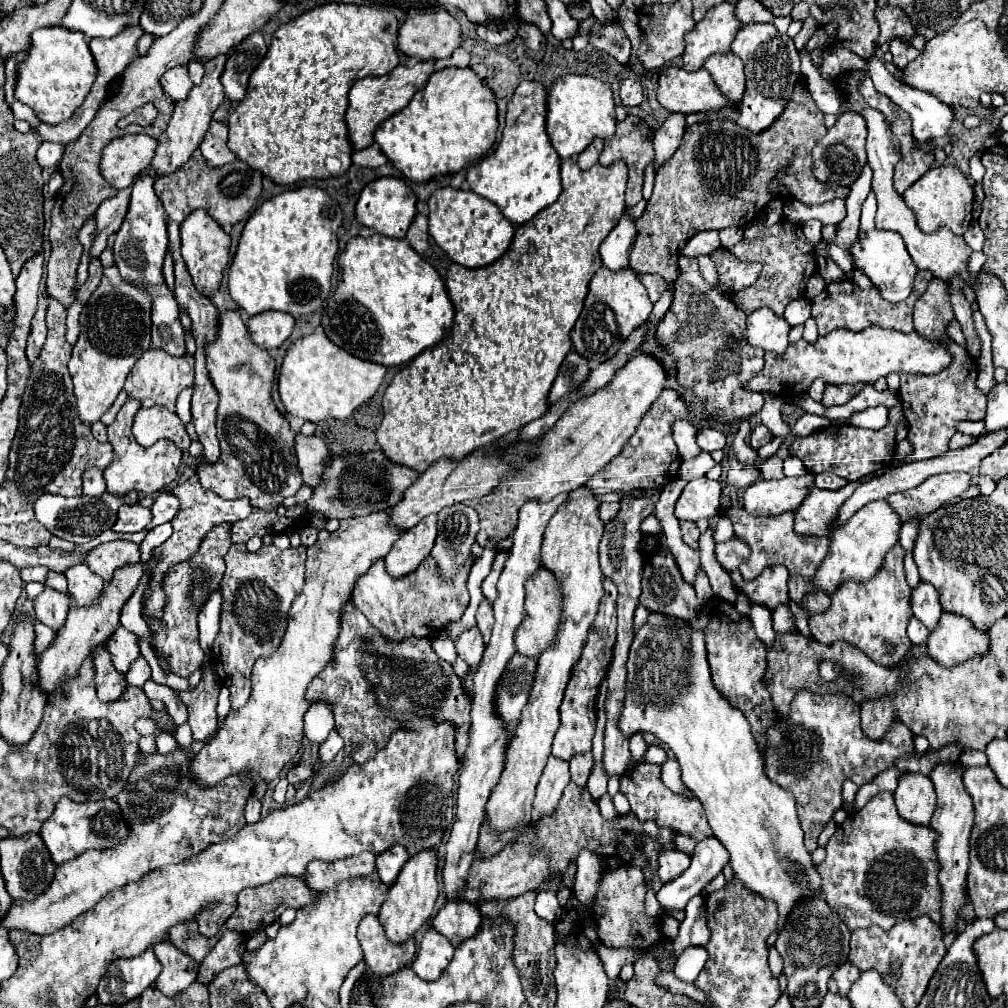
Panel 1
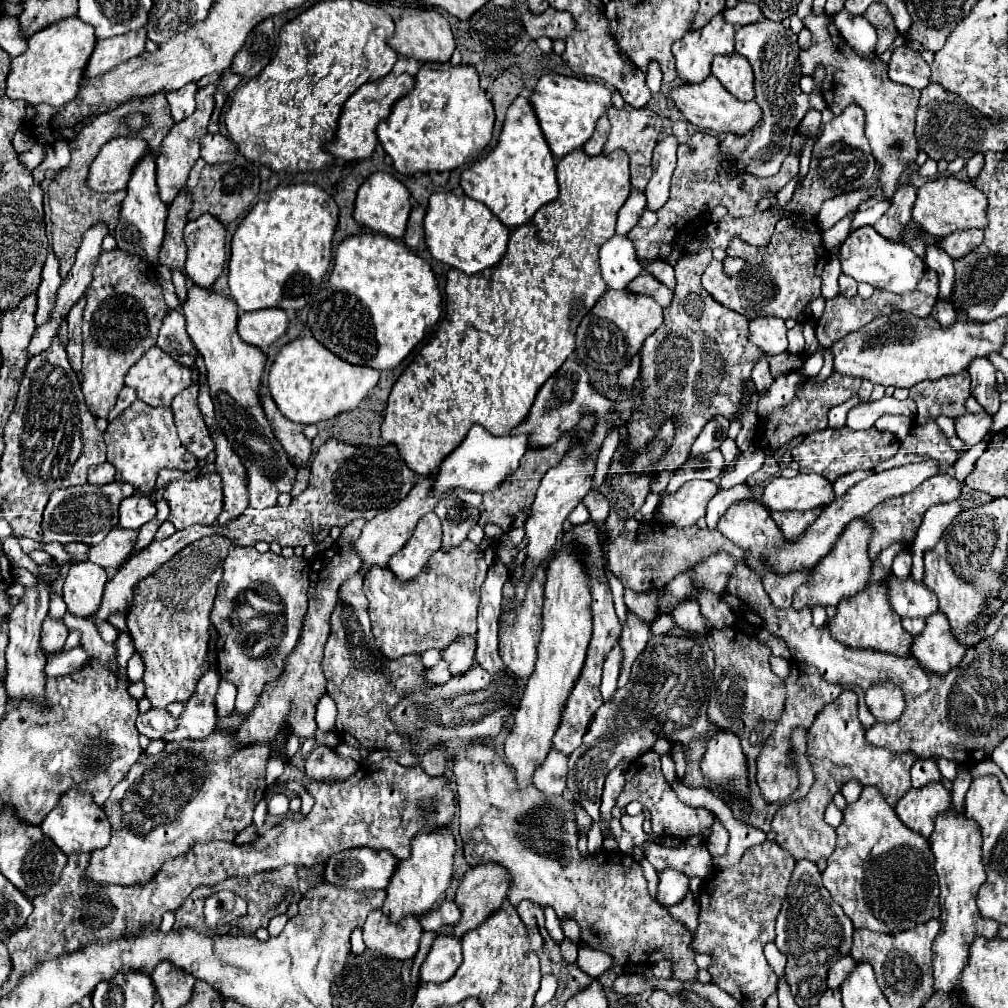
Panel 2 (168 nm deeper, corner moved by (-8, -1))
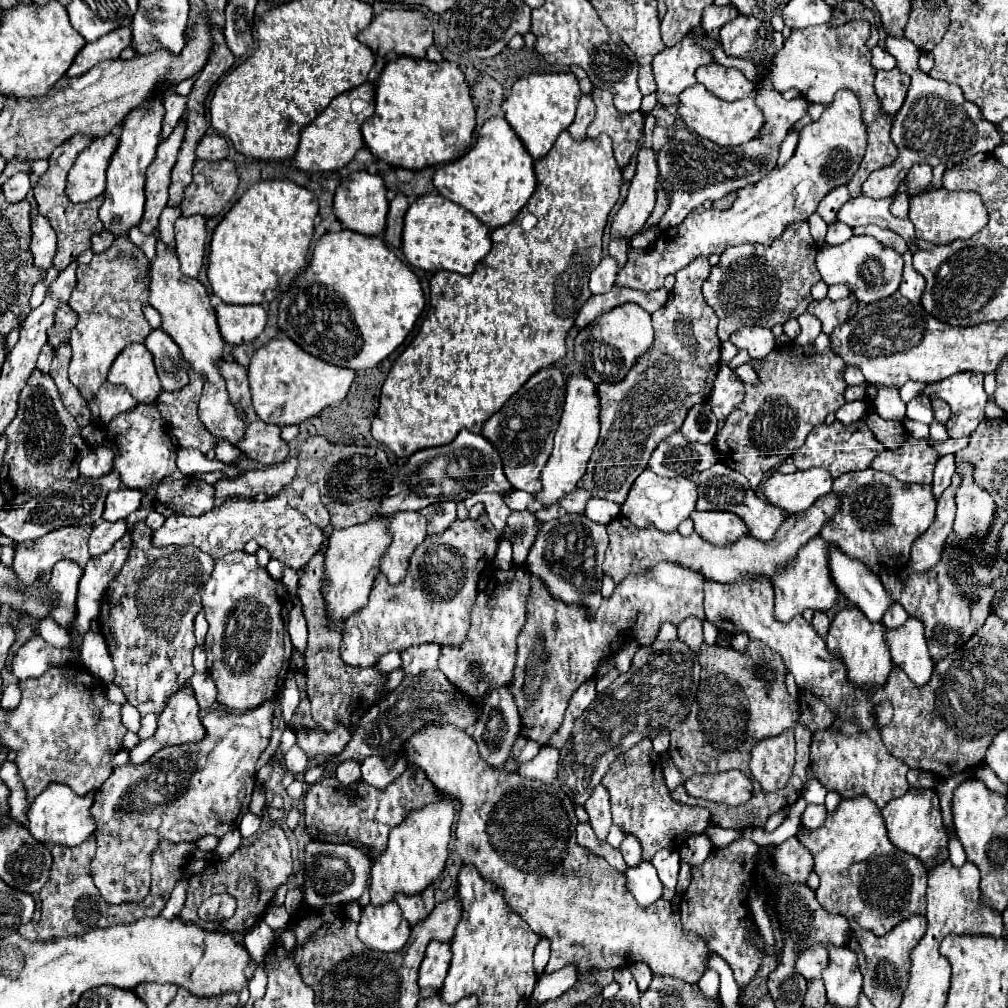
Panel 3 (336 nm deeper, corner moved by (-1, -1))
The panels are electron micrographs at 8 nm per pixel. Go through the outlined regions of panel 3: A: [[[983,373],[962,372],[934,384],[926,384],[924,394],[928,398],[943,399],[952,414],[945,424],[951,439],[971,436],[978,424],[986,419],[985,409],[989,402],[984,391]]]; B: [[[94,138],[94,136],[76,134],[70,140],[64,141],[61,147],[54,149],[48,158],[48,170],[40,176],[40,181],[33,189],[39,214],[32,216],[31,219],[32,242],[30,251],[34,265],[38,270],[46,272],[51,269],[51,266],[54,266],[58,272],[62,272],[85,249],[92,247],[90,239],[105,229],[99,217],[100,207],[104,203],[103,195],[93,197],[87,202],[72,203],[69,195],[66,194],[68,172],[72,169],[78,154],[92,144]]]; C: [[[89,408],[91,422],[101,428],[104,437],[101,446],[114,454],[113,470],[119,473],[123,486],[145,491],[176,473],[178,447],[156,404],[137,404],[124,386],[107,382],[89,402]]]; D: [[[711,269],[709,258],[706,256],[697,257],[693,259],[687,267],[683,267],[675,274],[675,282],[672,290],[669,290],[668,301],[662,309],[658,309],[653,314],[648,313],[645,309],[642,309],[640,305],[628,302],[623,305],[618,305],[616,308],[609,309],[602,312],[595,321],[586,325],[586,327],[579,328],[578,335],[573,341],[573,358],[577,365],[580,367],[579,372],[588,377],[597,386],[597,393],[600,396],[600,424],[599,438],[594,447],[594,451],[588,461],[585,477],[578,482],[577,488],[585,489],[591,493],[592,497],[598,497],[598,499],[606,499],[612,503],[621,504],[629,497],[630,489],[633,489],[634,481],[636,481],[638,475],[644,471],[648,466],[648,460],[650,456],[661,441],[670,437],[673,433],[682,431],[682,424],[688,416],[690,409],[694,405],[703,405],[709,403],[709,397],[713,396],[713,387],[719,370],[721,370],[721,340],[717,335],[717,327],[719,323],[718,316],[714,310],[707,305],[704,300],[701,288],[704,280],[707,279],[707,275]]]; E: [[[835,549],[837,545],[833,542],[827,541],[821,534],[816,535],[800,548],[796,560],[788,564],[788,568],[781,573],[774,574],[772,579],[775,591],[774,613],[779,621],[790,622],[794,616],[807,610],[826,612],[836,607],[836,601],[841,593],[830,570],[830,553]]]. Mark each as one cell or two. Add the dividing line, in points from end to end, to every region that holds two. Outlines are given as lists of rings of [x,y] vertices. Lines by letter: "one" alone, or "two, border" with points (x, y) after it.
A: one
B: two, border (39, 214), (47, 220), (56, 235), (53, 265)
C: two, border (137, 404), (120, 412), (101, 428)
D: two, border (652, 314), (651, 345), (635, 359), (620, 380), (603, 381), (596, 385)
E: one

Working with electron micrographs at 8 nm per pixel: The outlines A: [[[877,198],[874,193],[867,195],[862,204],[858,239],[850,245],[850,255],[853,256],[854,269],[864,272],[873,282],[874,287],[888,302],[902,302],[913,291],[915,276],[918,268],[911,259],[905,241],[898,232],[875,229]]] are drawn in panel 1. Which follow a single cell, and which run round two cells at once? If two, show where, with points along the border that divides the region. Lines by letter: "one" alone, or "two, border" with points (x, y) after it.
A: one

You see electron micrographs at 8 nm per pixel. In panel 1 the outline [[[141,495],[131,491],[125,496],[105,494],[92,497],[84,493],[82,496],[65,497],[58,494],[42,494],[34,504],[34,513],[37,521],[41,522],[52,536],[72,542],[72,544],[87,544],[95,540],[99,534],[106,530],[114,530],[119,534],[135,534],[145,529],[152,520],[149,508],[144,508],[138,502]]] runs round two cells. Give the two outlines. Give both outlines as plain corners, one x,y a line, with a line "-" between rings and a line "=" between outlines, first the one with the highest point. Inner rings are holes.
131,491
125,496
113,496
105,494
92,497
84,493
82,496
65,497
58,494
42,494
34,504
34,513
37,521
41,522
52,536
72,542
72,544
87,544
95,540
99,534
106,530
112,530
117,523
119,507
121,505
133,505
140,501
141,495
137,491
=
139,503
125,504
119,507
117,523
113,526
119,534
135,534
145,529
152,520
149,508
144,508

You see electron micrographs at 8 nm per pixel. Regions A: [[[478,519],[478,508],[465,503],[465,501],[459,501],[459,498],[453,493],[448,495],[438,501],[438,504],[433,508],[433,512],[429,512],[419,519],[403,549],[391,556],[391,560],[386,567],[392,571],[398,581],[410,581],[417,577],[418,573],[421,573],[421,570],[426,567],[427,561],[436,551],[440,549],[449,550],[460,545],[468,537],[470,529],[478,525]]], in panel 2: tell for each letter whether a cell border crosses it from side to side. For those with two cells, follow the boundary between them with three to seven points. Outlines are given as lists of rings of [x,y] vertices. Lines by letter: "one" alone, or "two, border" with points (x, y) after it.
A: two, border (431, 512), (440, 522), (442, 548)

